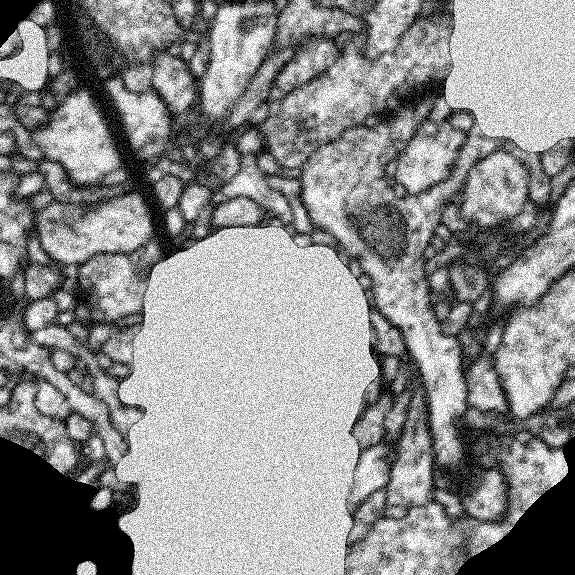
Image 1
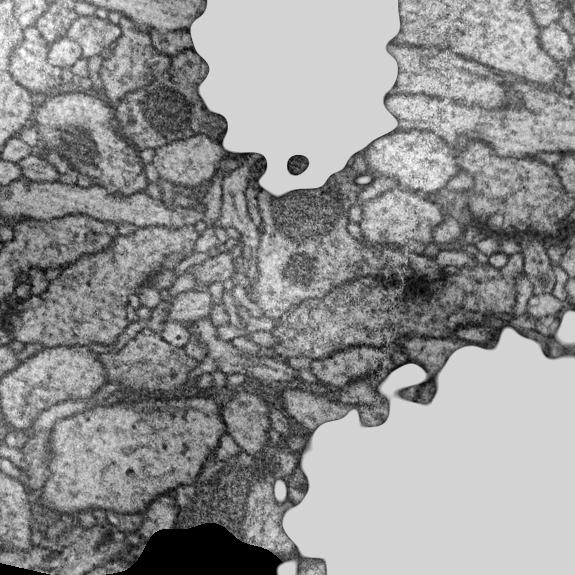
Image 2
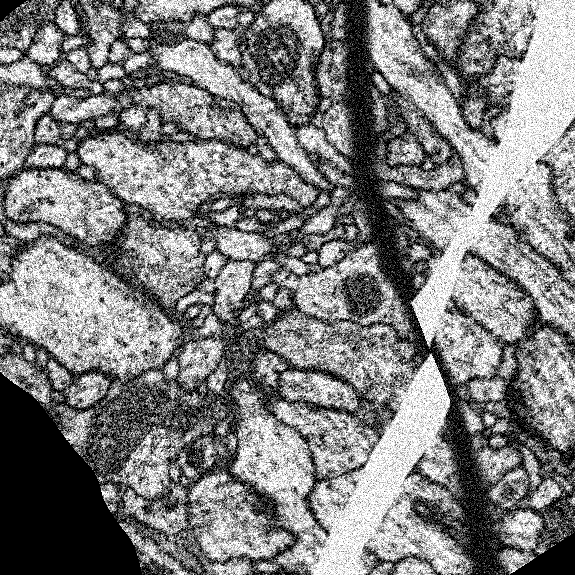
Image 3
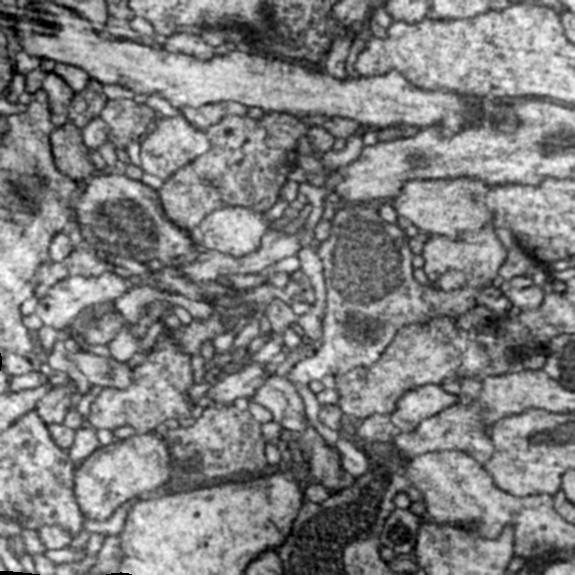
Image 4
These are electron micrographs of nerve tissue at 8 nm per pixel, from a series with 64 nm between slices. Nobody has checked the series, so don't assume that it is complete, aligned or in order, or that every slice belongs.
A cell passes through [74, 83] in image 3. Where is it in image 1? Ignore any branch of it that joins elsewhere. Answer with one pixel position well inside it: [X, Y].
[63, 360]

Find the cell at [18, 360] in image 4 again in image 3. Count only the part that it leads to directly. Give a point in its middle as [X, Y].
[78, 58]

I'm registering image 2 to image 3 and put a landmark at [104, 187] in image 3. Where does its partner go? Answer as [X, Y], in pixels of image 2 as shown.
[58, 346]

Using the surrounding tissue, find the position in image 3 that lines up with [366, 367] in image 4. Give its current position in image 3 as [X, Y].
[321, 319]

